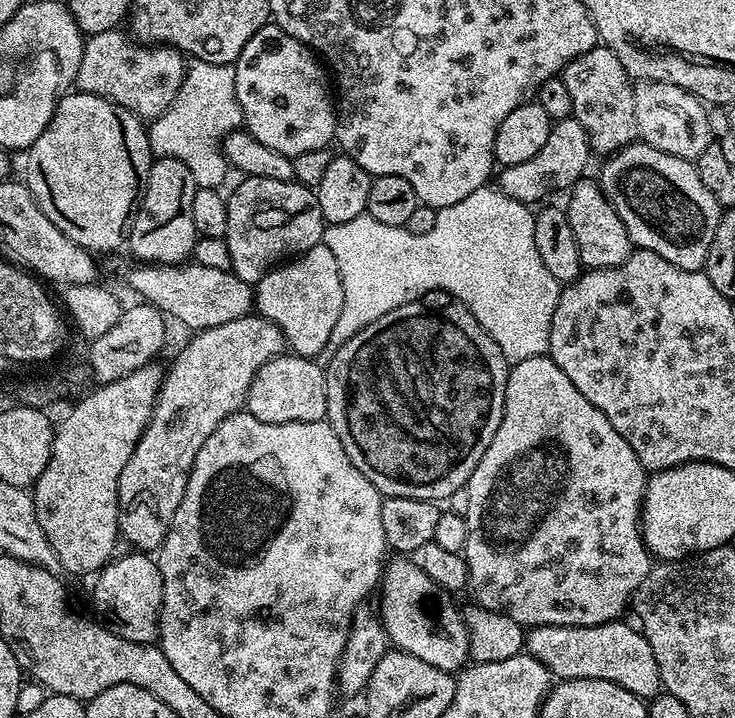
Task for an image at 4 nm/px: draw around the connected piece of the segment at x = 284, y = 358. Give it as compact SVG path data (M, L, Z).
M295 354L275 356L250 382L246 411L271 424L318 422L328 415L324 368L315 359Z

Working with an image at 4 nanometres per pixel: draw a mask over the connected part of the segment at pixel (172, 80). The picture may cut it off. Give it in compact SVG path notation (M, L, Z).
M113 30L102 34L94 34L85 39L82 62L78 66L78 74L74 84L79 91L98 94L98 98L106 98L110 102L130 110L141 120L151 122L172 105L184 81L185 71L185 53L179 52L177 48L137 42L127 31Z

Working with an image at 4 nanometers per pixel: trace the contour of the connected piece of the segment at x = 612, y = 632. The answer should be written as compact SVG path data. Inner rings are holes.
M620 618L594 626L540 624L527 629L524 646L528 655L538 658L538 662L542 662L557 681L598 678L614 682L641 698L651 698L662 688L658 662L654 662L650 642L639 627L631 628Z

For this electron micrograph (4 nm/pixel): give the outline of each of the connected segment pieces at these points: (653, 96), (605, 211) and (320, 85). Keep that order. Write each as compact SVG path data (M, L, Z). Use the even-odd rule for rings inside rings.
M641 80L634 87L634 118L638 118L638 136L643 143L683 160L697 161L713 143L709 109L693 92L666 82Z
M588 179L577 180L567 193L569 196L566 211L570 230L574 230L574 242L578 242L580 263L585 269L613 268L626 262L628 255L634 251L634 245L631 238L628 237L628 231L622 218L618 218L614 206L605 198L599 183L595 179Z
M269 22L260 27L258 34L254 34L246 46L242 46L242 54L234 67L236 97L244 115L243 127L258 142L262 142L262 146L270 146L270 150L278 150L278 154L283 156L295 157L306 151L328 148L333 143L338 108L330 87L330 76L317 53L307 44L298 42L298 38L286 34L286 30L279 28L276 23Z

